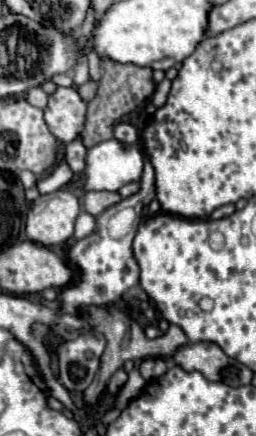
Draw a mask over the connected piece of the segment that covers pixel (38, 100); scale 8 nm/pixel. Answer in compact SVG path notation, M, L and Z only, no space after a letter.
M41 87L29 89L29 91L27 91L27 101L29 101L33 107L45 109L45 105L47 105L47 93L45 93Z

